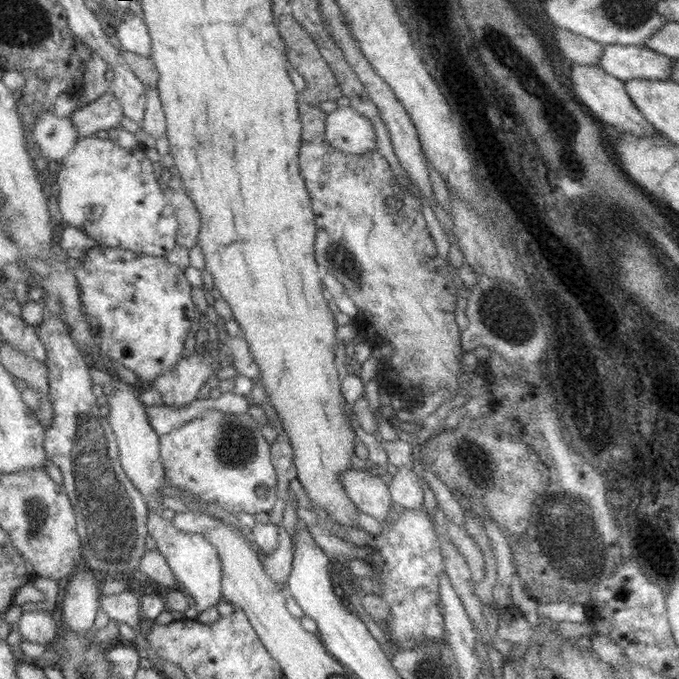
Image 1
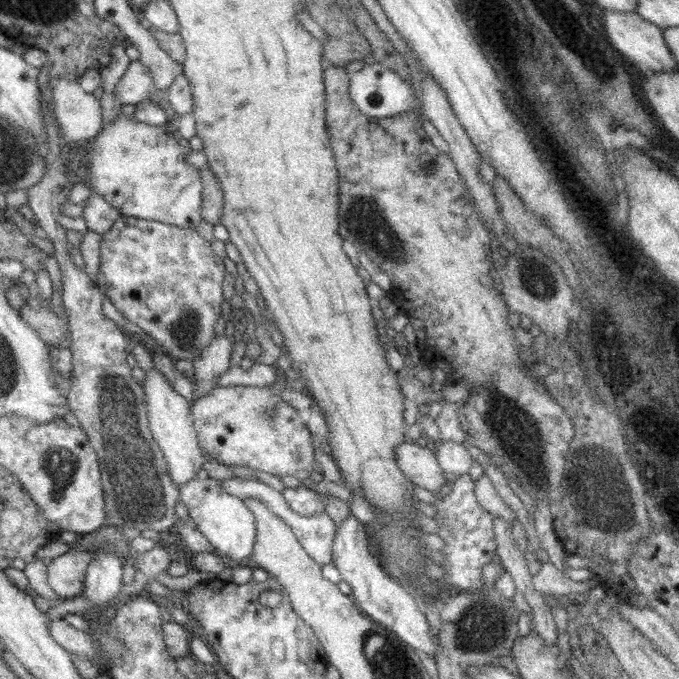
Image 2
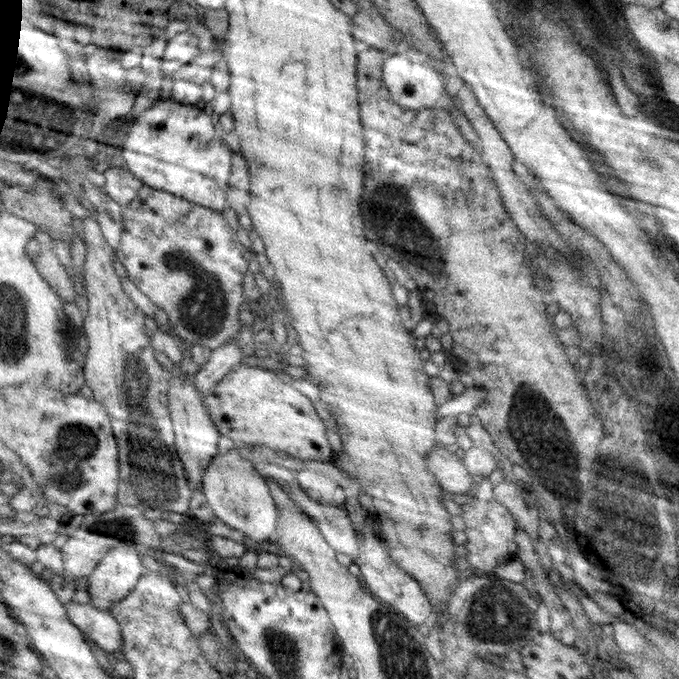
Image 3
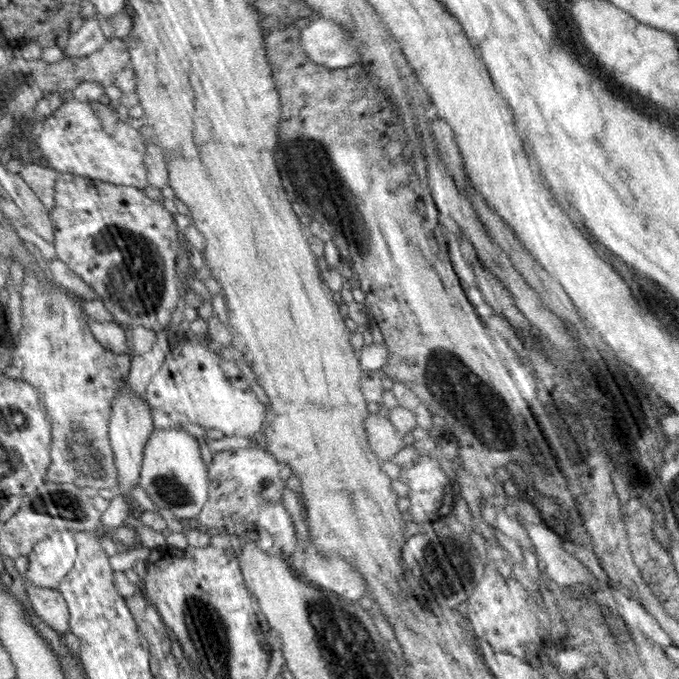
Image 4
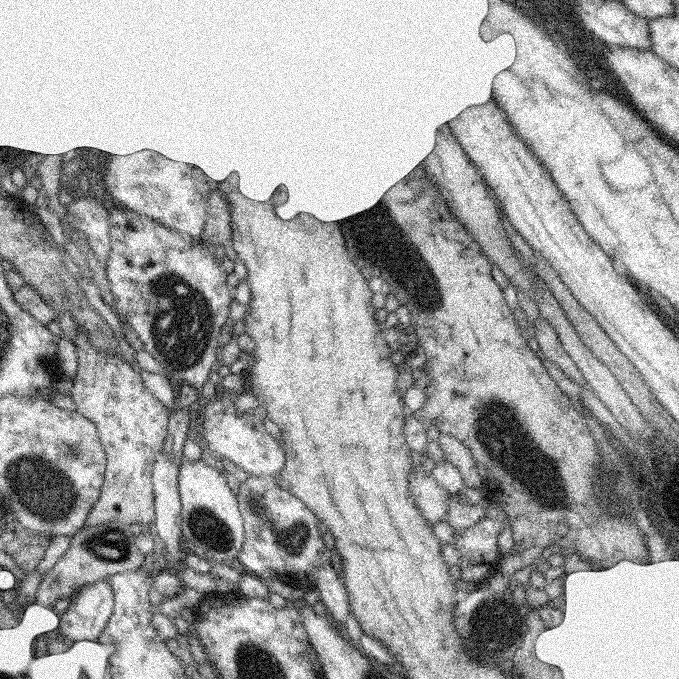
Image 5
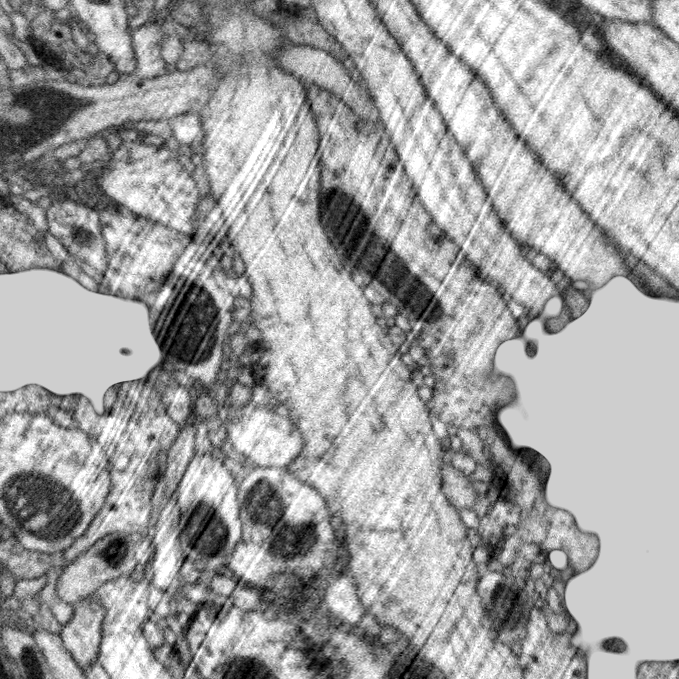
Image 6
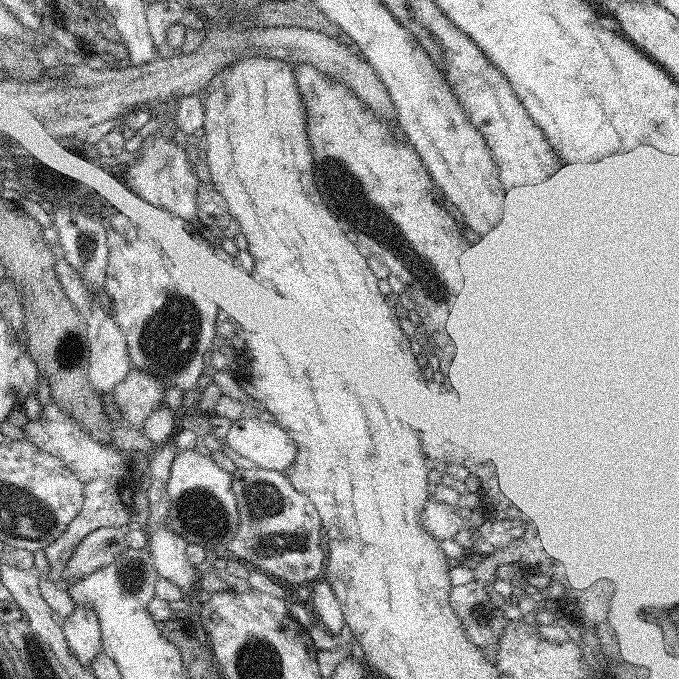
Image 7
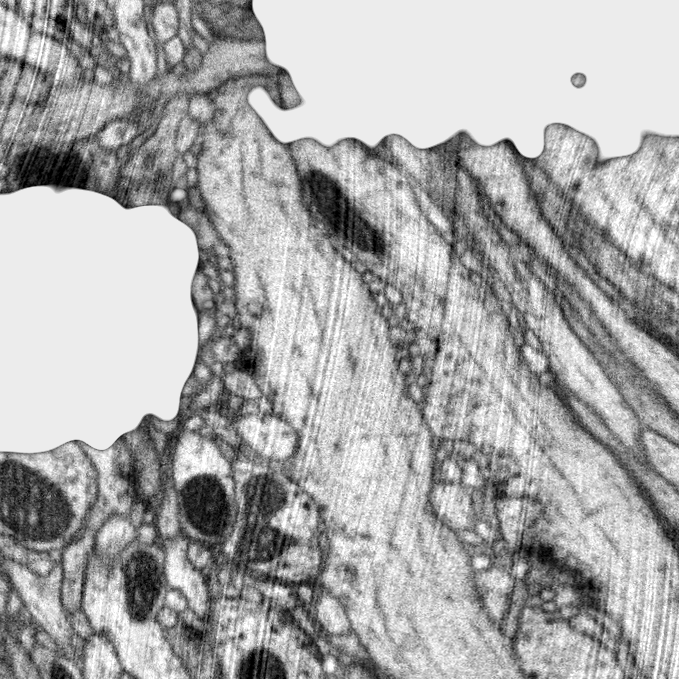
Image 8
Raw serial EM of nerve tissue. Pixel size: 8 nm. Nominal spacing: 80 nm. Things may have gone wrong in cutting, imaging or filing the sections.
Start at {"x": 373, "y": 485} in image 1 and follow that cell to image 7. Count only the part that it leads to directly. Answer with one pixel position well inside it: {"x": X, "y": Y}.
{"x": 438, "y": 519}

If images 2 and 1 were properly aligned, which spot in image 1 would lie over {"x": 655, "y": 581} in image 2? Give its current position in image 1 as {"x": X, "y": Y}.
{"x": 625, "y": 633}

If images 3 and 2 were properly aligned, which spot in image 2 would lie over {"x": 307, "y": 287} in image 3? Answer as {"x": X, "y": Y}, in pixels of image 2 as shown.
{"x": 284, "y": 292}

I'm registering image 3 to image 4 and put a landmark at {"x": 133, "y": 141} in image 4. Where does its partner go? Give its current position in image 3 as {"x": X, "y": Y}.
{"x": 218, "y": 157}

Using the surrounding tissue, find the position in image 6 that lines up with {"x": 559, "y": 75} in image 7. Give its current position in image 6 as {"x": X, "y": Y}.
{"x": 539, "y": 89}

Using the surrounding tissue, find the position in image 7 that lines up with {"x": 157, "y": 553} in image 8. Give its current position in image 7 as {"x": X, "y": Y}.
{"x": 147, "y": 552}

